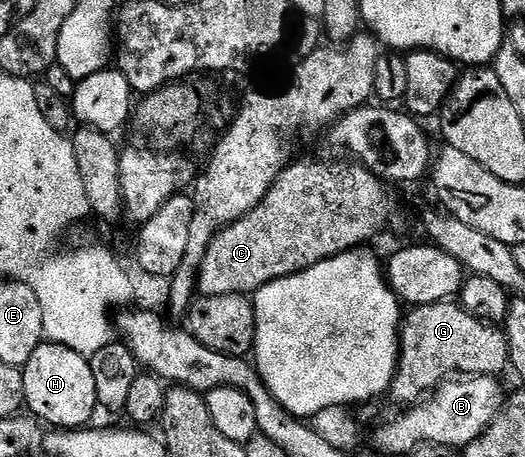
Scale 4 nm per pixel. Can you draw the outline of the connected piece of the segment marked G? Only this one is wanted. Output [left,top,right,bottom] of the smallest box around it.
[388,300,509,407]

